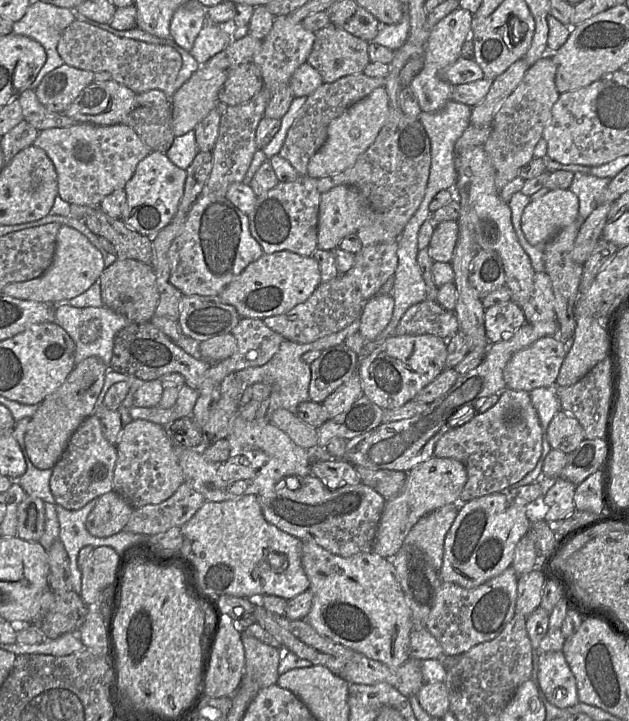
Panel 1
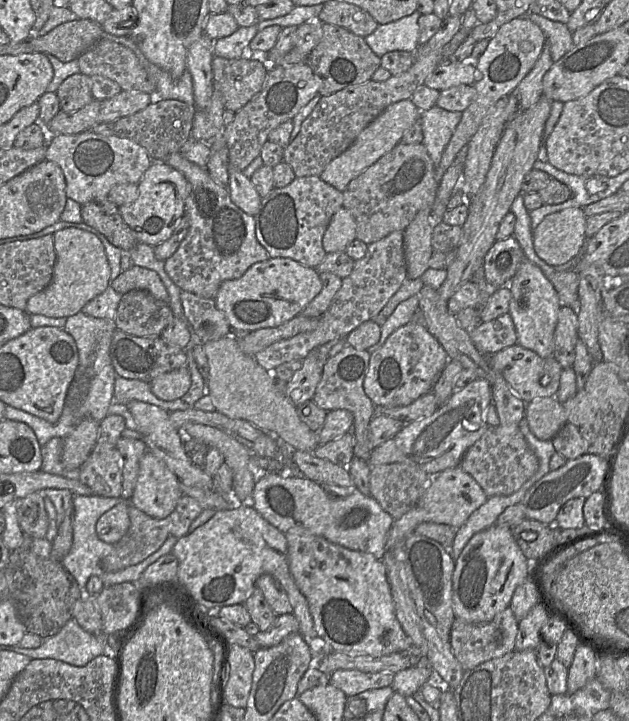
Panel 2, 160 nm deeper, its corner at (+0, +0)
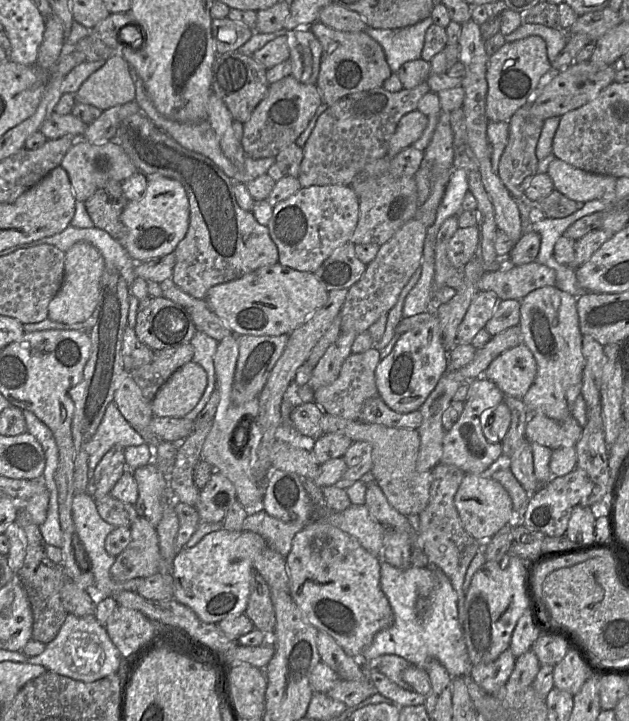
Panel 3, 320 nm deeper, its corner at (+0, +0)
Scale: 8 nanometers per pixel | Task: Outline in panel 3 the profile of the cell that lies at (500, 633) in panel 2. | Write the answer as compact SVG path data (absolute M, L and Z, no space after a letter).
M510 648L493 662L473 665L470 677L489 695L496 695L505 686L514 669L516 658Z

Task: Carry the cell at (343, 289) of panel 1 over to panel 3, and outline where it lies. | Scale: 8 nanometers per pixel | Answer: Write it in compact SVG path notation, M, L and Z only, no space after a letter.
M289 335L235 336L239 345L239 356L231 399L235 405L241 405L259 397L270 372L288 343Z

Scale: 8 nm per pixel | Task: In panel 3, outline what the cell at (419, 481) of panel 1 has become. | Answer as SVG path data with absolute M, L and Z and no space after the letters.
M467 473L454 497L465 531L477 541L489 541L513 517L513 503L505 488L491 477Z

